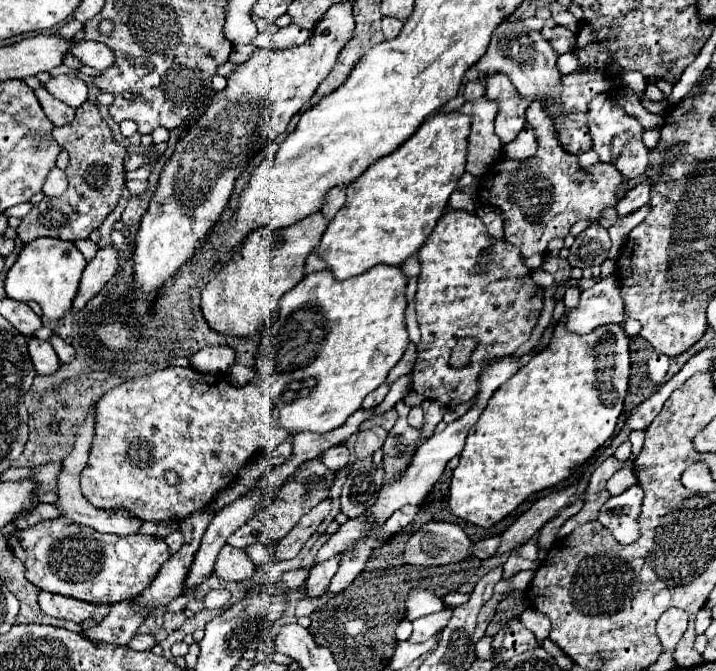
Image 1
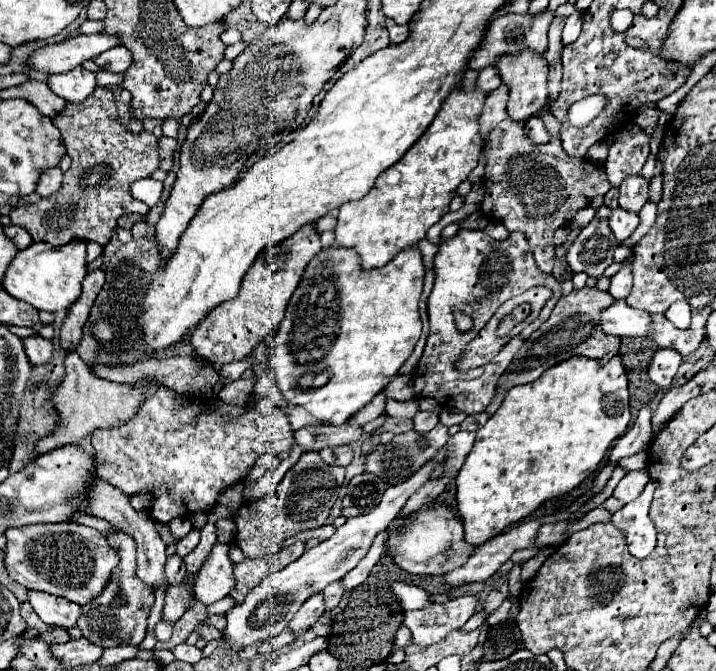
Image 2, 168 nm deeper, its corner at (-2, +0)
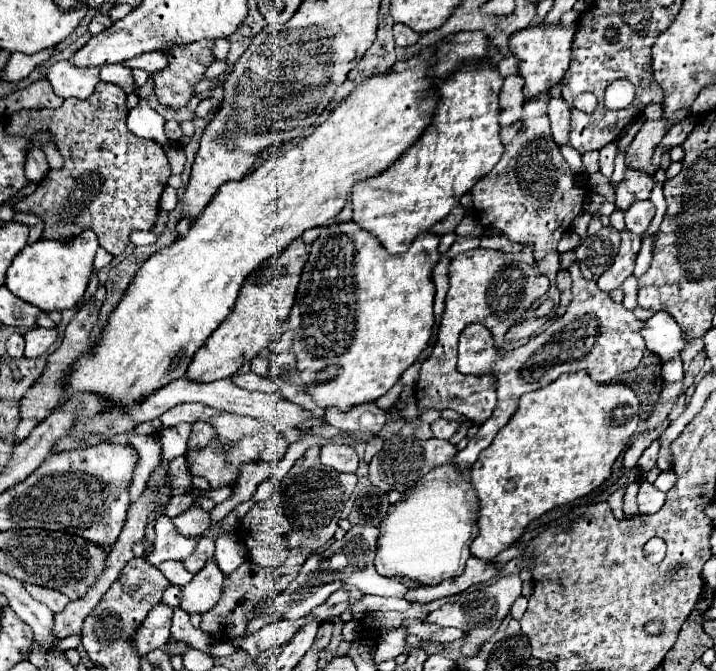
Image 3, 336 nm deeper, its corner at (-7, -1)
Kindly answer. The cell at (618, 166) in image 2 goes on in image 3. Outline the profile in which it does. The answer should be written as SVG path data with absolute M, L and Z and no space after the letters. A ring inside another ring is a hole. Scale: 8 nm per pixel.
M625 169L625 179L615 189L615 205L619 209L627 209L635 199L649 199L649 193L653 189L653 177L639 171L639 169Z

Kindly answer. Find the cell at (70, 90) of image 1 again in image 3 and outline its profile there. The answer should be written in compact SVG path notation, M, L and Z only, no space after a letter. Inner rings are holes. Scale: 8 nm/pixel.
M57 61L49 67L45 77L59 97L89 99L95 91L95 85L99 83L99 67L79 69L71 67L69 61Z

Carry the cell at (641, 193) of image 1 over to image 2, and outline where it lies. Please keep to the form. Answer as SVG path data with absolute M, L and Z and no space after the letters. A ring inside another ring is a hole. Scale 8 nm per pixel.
M616 208L616 210L612 210L608 222L610 222L610 230L616 236L618 244L622 244L636 230L636 226L638 226L638 214L632 214L632 212L626 212L622 208Z

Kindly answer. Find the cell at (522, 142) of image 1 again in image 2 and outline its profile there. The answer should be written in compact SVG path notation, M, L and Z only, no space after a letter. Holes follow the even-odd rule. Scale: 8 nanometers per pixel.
M530 118L530 120L528 120L528 124L526 124L526 134L530 136L532 142L538 142L538 144L550 140L550 134L548 134L548 130L546 130L546 126L544 126L544 122L542 122L540 118Z

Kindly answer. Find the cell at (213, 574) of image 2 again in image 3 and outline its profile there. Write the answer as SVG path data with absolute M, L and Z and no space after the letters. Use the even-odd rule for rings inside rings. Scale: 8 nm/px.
M209 559L207 565L193 577L191 583L183 585L181 607L187 613L205 613L221 599L225 573L217 567L215 559Z

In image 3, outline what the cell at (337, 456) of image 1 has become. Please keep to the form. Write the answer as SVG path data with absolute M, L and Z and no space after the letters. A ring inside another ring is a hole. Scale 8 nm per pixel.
M333 443L333 445L321 447L321 463L337 471L343 471L343 473L353 473L357 469L359 459L351 445Z

